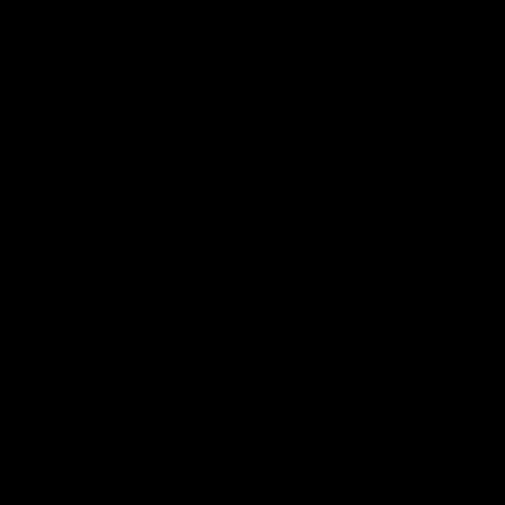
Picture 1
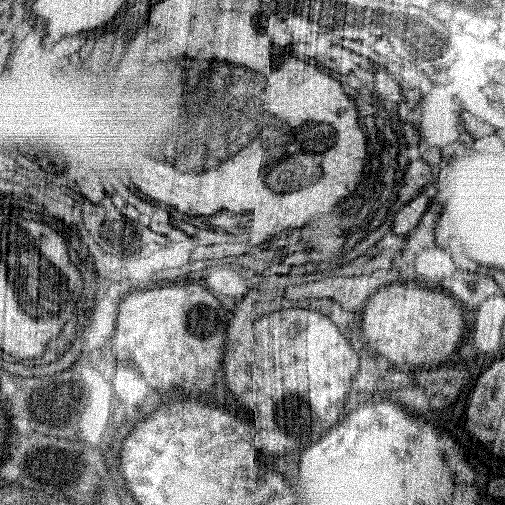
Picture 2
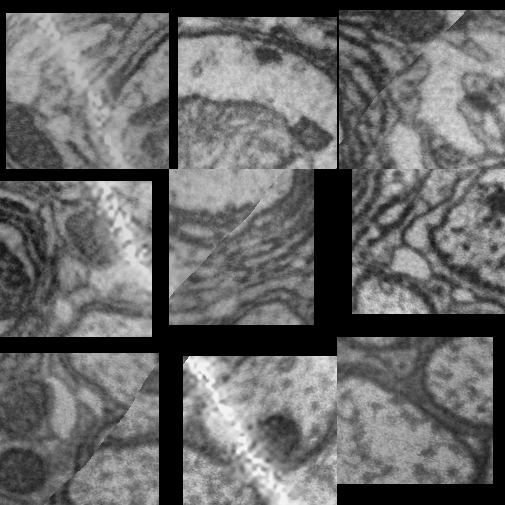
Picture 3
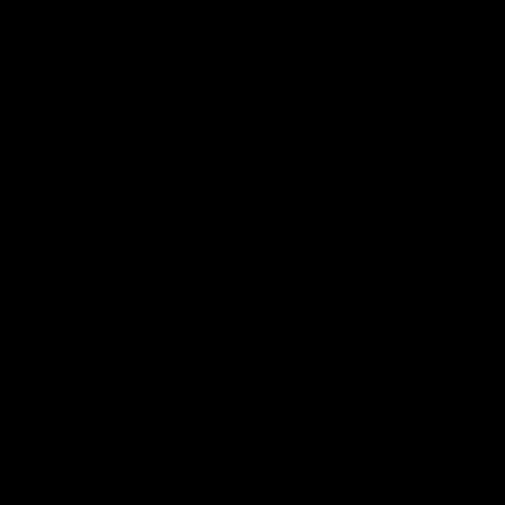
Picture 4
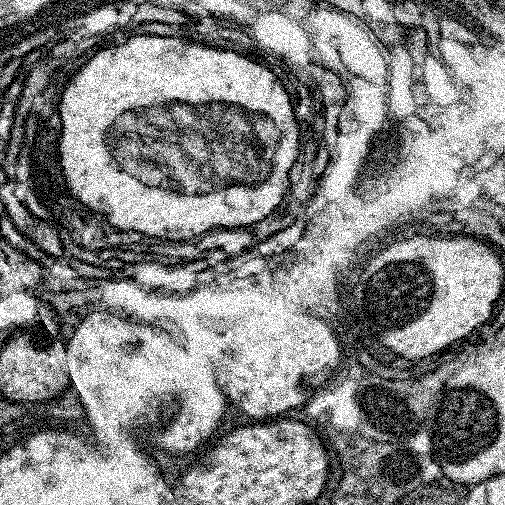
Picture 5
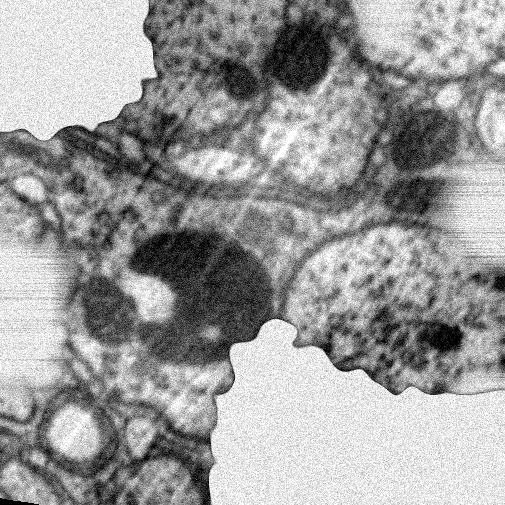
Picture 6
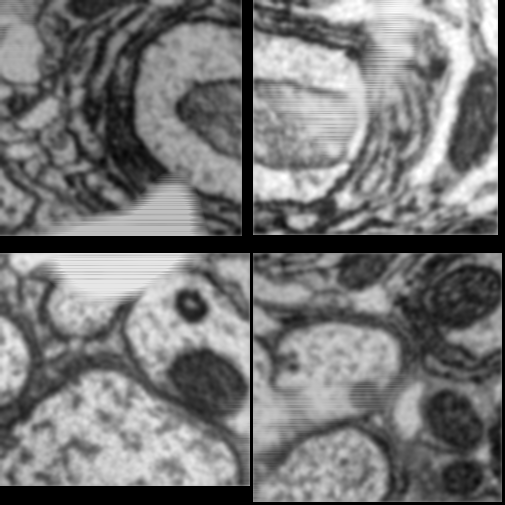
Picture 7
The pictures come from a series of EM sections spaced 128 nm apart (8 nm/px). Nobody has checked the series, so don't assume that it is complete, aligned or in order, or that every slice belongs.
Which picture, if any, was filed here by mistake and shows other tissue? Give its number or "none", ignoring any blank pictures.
6

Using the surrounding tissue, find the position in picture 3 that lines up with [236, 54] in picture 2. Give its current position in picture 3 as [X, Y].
[240, 89]

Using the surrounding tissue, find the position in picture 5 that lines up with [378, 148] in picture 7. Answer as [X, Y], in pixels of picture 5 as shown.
[300, 171]

